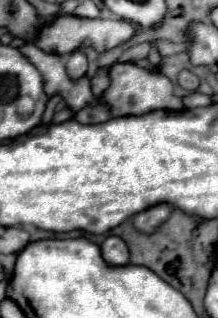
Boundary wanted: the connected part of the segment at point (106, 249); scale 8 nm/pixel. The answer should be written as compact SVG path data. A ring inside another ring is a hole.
M109 235L101 243L101 253L109 265L127 265L129 263L129 251L127 251L127 245L121 237Z

